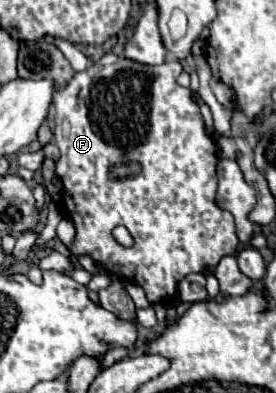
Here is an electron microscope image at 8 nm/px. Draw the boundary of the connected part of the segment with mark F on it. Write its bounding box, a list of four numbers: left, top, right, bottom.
[54,54,238,304]

